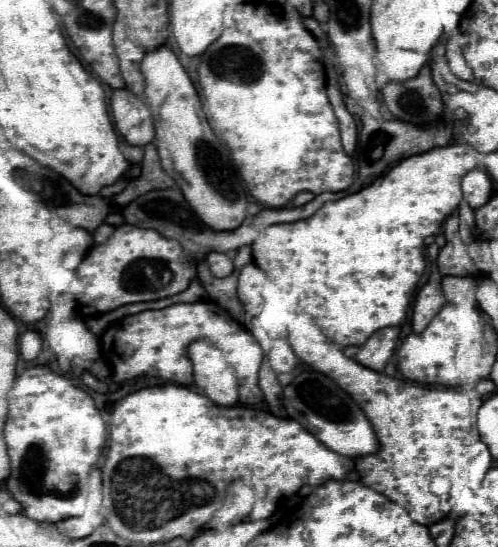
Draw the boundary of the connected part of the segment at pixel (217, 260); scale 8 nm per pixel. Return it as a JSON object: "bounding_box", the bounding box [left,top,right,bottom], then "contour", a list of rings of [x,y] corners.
{"bounding_box":[207,253,233,277],"contour":[[[209,253],[207,255],[207,263],[209,263],[209,269],[215,277],[227,277],[233,273],[233,261],[229,255],[225,253]]]}

